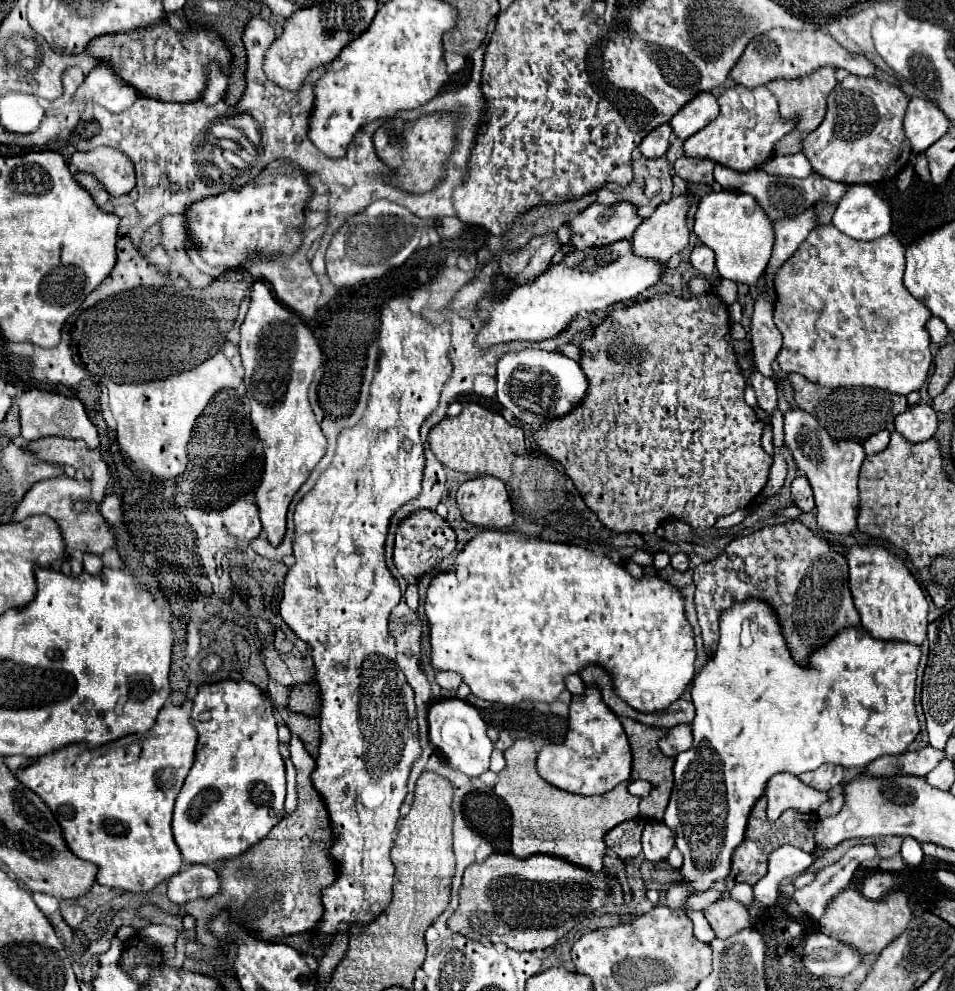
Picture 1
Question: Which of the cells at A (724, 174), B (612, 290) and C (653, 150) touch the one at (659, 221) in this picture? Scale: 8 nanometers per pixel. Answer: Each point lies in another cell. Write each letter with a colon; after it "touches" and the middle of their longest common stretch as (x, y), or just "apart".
A: apart
B: touches (644, 255)
C: apart

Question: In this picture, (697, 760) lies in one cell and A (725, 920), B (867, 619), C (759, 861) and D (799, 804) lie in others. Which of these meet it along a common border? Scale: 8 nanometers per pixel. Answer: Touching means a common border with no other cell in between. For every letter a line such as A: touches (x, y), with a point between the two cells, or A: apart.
A: touches (708, 923)
B: touches (887, 640)
C: touches (743, 838)
D: touches (778, 773)

